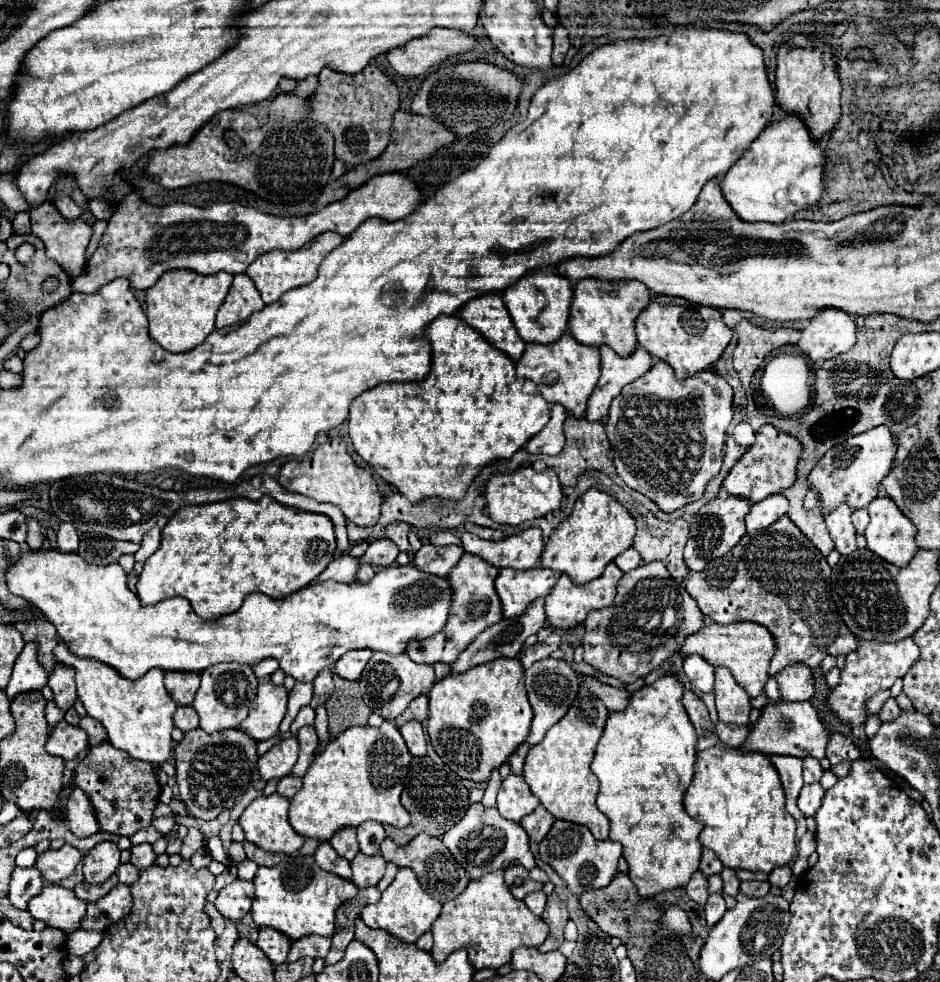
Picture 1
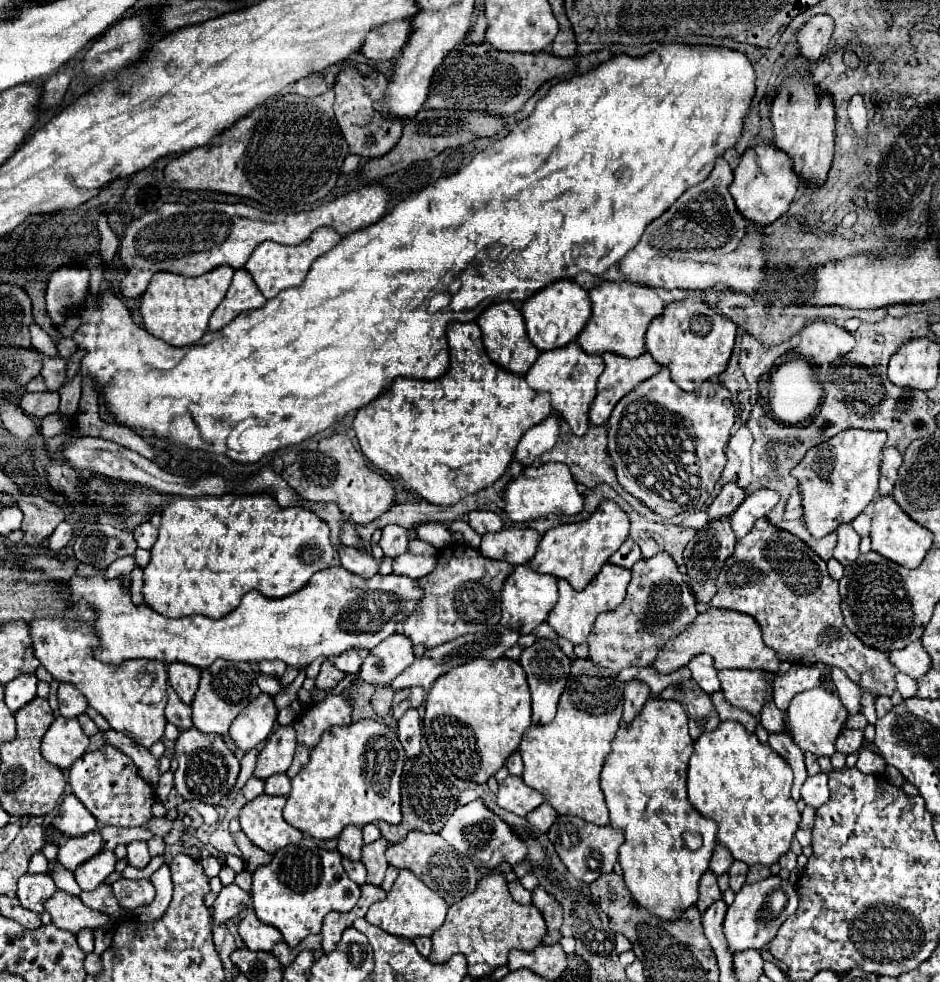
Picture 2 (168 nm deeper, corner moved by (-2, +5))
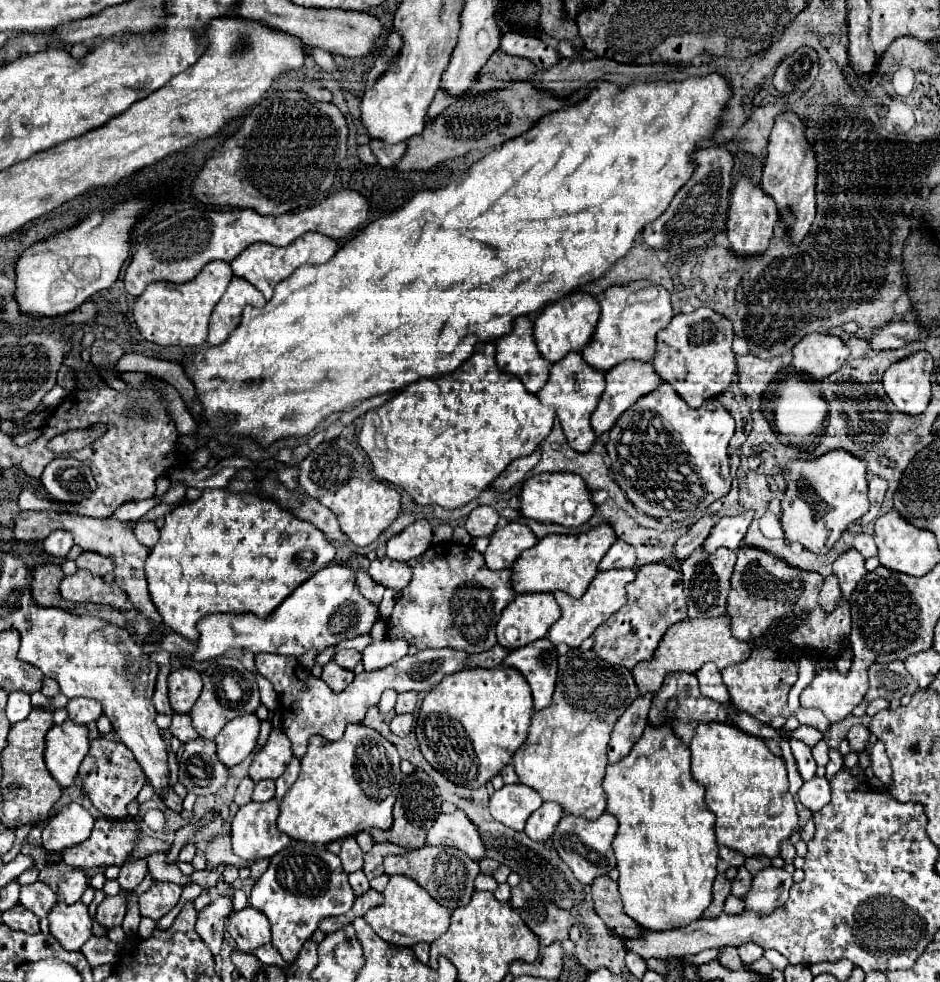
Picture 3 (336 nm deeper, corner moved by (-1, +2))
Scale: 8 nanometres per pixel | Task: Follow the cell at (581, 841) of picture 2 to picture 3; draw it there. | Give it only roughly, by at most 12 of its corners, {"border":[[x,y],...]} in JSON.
{"border":[[565,814],[551,836],[575,878],[615,868],[617,818]]}

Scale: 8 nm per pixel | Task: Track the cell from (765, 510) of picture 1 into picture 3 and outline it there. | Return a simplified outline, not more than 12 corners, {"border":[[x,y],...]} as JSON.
{"border":[[753,510],[721,518],[705,540],[705,550],[737,550],[753,520]]}

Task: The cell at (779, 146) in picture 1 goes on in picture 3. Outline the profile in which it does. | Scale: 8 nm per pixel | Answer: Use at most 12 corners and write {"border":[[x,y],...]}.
{"border":[[749,176],[731,192],[729,248],[761,254],[779,214]]}

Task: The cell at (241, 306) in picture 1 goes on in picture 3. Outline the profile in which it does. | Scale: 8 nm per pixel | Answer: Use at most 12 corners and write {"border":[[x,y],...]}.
{"border":[[233,276],[211,314],[211,346],[237,328],[245,306],[263,308],[265,298]]}

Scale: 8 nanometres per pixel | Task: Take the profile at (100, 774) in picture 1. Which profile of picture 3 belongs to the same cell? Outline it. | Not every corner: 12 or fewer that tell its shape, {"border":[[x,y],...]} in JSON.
{"border":[[97,738],[79,766],[85,796],[123,820],[145,774],[125,744]]}

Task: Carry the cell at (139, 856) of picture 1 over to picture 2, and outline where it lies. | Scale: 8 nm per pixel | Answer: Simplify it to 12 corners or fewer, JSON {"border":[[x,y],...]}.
{"border":[[146,843],[128,845],[128,865],[144,869],[150,863]]}

